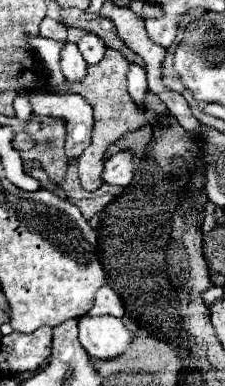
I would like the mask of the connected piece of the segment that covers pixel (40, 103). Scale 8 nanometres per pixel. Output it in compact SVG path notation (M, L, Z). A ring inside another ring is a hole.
M31 91L31 107L35 115L63 117L67 121L65 153L69 161L87 149L93 133L93 111L79 95L55 95L49 91Z

